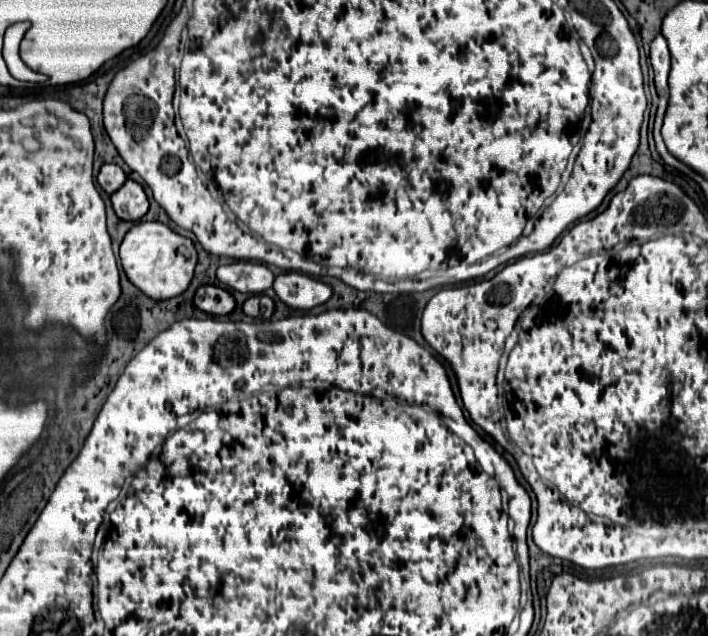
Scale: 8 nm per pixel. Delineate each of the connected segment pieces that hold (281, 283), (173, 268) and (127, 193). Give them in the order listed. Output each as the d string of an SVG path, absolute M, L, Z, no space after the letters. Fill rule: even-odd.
M284 272L274 280L276 296L290 308L308 310L332 296L332 288L318 278L312 278L302 272Z
M140 222L132 226L120 244L120 262L128 280L154 300L164 300L182 294L194 276L196 260L198 256L194 244L160 222ZM180 246L188 248L188 258L178 252Z
M126 180L124 186L112 194L110 200L116 216L122 220L136 222L148 212L148 198L144 194L144 188L134 180Z

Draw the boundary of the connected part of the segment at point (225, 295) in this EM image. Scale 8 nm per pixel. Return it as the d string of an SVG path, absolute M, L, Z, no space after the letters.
M206 284L206 286L200 286L194 294L194 304L204 310L206 314L212 314L212 316L226 316L234 310L236 302L232 298L232 294L220 286L212 286L212 284Z

